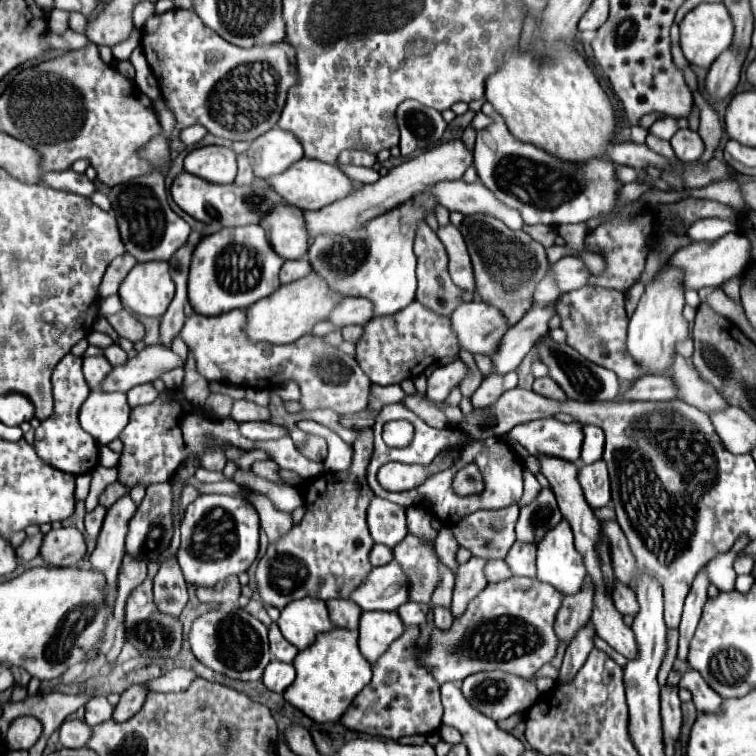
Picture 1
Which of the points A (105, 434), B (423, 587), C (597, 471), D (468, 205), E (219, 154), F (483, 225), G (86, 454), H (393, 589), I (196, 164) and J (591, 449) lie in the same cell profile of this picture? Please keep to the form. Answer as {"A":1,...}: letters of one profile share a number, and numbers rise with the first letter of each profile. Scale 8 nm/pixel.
{"A":1,"B":2,"C":3,"D":4,"E":5,"F":6,"G":7,"H":8,"I":5,"J":9}

